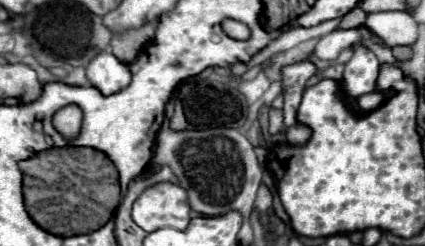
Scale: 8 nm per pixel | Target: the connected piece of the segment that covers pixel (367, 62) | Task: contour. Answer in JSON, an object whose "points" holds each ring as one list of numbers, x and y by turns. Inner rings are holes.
{"points":[[354,47,352,59,344,65,344,77,342,77,342,89,350,97,360,97,364,93,376,93,378,91,378,73,380,73,380,61,376,55,364,47]]}

